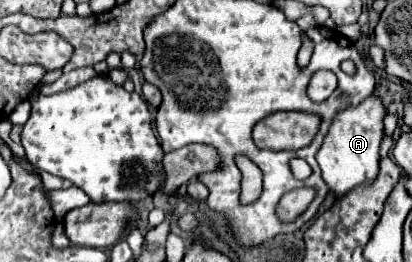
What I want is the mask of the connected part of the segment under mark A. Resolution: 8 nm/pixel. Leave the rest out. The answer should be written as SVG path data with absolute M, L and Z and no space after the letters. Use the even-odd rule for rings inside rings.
M370 96L366 98L366 102L350 106L336 114L330 132L324 138L320 152L316 154L322 168L322 178L328 184L330 192L336 196L336 202L356 186L372 184L376 180L378 160L380 160L380 140L384 132L384 122L382 122L384 116L386 110L382 106L382 100L376 96Z

